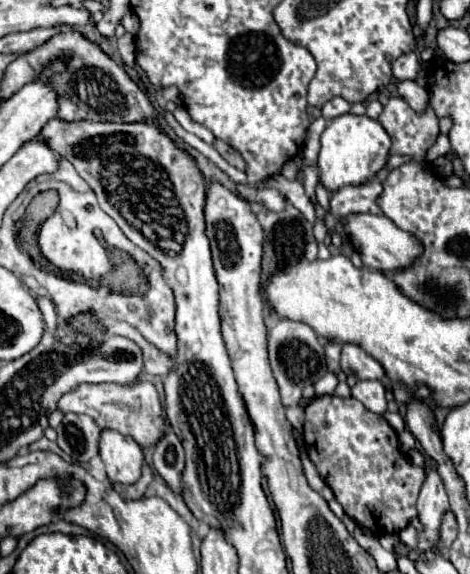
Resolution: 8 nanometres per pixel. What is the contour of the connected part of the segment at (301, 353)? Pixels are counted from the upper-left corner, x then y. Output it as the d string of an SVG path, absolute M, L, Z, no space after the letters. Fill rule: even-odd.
M291 319L277 321L273 325L273 329L269 331L267 341L269 341L271 369L273 369L275 381L281 389L281 403L285 407L299 405L303 387L313 385L315 379L319 379L319 375L325 375L325 371L329 371L323 345L317 339L317 333L307 323L297 323L297 321L291 321Z

